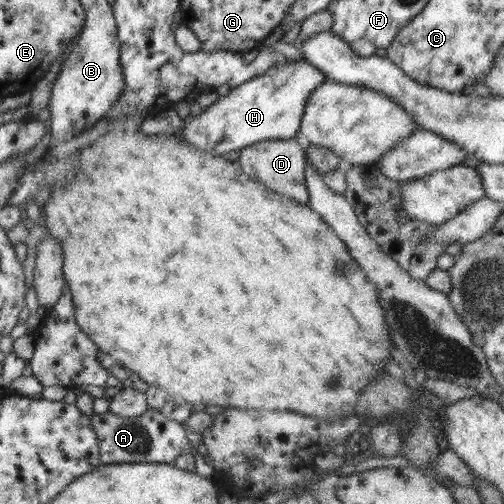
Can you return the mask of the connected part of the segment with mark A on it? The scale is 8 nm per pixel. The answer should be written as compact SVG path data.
M148 409L140 416L122 418L108 410L104 414L94 413L91 416L99 442L100 461L104 465L124 465L127 463L164 463L173 464L178 455L192 451L195 456L196 472L202 478L210 479L215 474L212 466L208 466L203 456L191 448L191 444L183 423L176 422L161 412Z

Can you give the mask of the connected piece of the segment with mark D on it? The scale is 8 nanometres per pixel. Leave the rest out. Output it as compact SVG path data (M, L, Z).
M299 138L255 142L240 150L238 166L250 178L264 183L270 190L289 196L307 205L309 194L305 183L305 165L308 164L305 144Z

